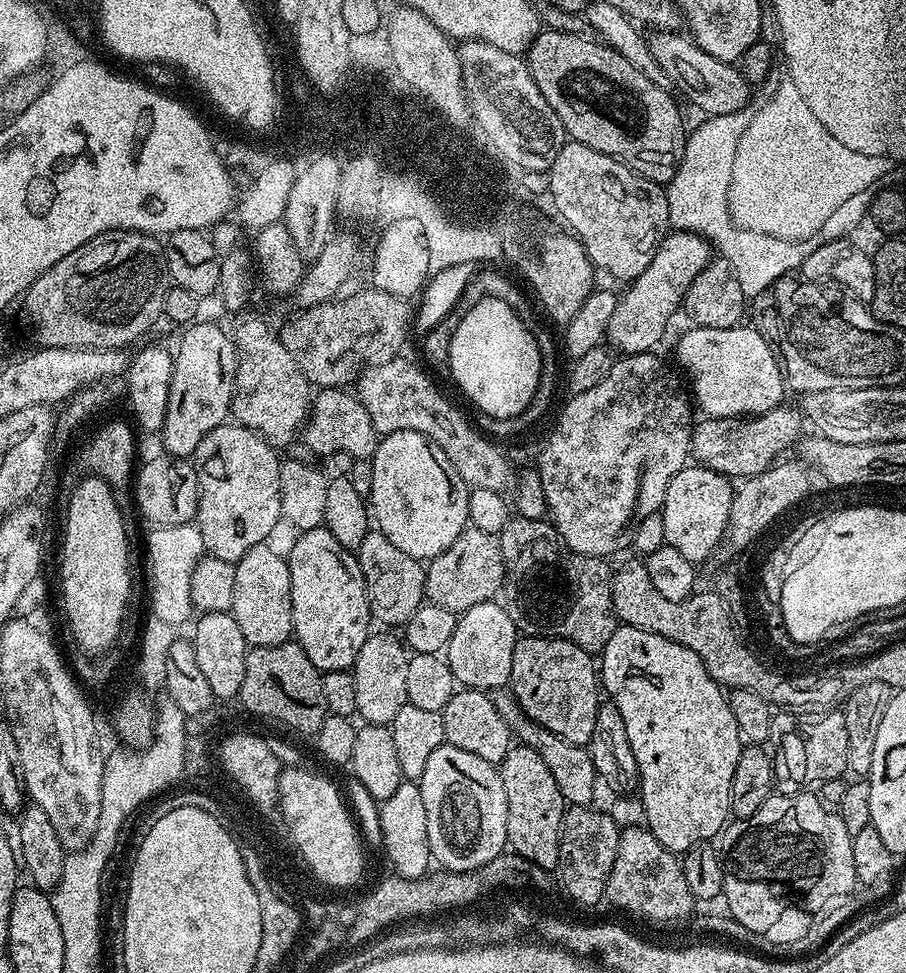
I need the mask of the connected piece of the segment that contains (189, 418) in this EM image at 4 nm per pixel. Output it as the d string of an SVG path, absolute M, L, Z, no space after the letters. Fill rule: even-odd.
M193 322L183 329L184 337L180 340L180 349L175 349L170 378L170 396L166 402L166 418L158 433L158 439L164 443L163 451L170 456L191 457L198 450L198 442L210 434L219 424L229 419L232 407L233 377L224 373L224 360L228 366L235 365L236 346L231 335L228 336L216 324Z

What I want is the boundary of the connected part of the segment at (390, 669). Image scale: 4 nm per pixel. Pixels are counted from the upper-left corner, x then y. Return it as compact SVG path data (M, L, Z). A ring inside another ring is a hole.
M380 630L377 634L369 635L368 640L358 650L356 663L350 671L354 678L354 698L356 699L357 717L365 724L391 725L394 714L402 710L402 706L408 703L406 694L406 666L409 653L405 645L399 639L391 636L391 631Z

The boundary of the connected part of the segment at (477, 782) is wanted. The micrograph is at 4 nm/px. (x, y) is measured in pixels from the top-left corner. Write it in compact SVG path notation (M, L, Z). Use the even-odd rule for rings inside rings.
M445 742L430 754L426 770L419 780L422 802L426 806L426 830L432 859L441 869L449 872L473 872L478 866L490 862L505 851L508 844L508 807L506 790L497 765L482 762L478 754L458 750L458 746Z

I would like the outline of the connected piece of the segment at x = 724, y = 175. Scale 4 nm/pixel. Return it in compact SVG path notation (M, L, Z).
M728 114L708 116L702 120L704 121L702 121L701 124L693 130L693 132L691 129L691 131L687 133L684 142L684 153L682 153L680 156L680 164L676 167L674 178L669 180L666 185L666 191L668 193L668 222L673 229L682 232L692 232L694 235L705 238L709 245L711 245L711 247L715 249L717 253L719 253L723 260L730 262L731 267L736 264L736 267L734 267L733 270L734 274L740 272L738 286L742 286L742 294L745 298L755 298L757 296L761 296L764 292L760 288L760 282L764 282L764 280L766 280L766 276L764 276L764 274L760 274L760 272L764 272L764 270L768 270L768 268L762 268L762 244L766 242L766 246L768 246L768 240L760 240L760 236L744 236L744 232L736 232L736 228L732 228L732 224L728 224L728 216L724 216L724 184L728 184L728 164L732 164L732 144L736 144L736 136L740 136L740 128L728 128Z

